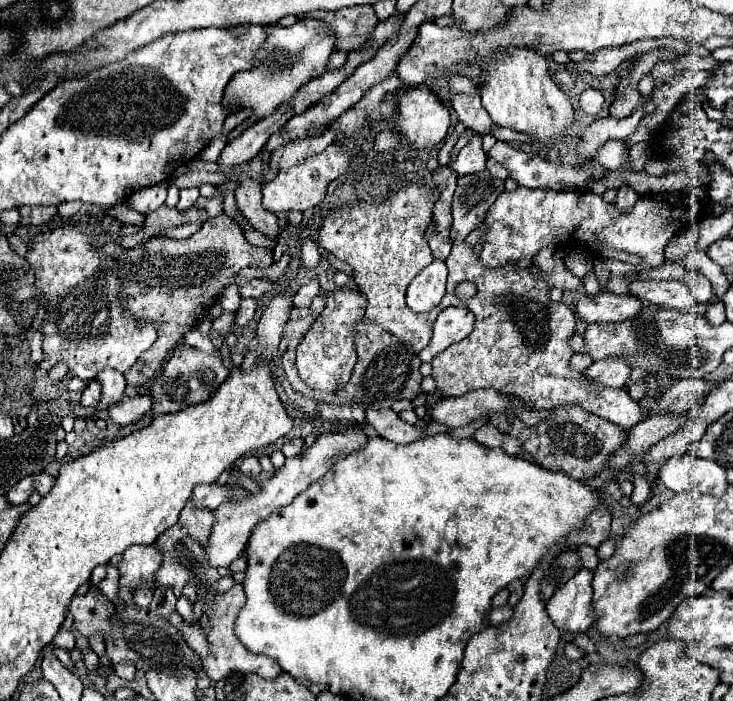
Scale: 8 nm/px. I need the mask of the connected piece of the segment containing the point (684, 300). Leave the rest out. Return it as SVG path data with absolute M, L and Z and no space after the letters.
M632 282L630 294L644 302L676 310L686 310L698 304L684 282Z

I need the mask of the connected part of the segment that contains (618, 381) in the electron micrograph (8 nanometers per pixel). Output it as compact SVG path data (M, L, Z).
M608 356L604 360L594 362L592 366L588 366L584 370L584 374L588 378L592 378L604 386L610 386L610 388L622 388L628 382L630 372L632 372L630 364L620 356Z

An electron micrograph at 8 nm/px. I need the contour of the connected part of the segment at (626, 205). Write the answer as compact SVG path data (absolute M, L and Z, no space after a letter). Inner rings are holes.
M628 186L618 188L618 196L616 196L618 212L630 212L630 208L636 204L636 200L638 200L638 194L632 188L628 188Z

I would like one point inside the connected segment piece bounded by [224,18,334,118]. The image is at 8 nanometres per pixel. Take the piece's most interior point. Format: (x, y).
(291, 54)

